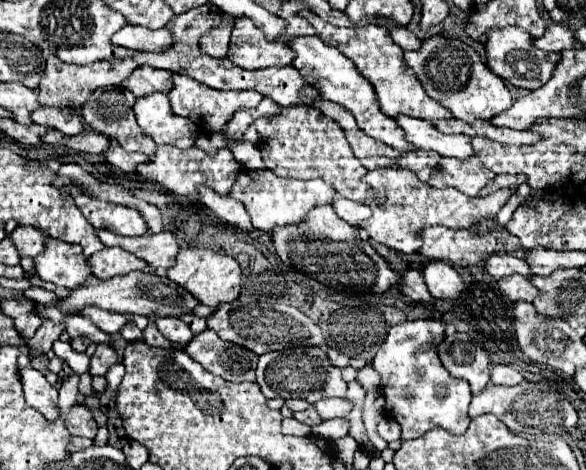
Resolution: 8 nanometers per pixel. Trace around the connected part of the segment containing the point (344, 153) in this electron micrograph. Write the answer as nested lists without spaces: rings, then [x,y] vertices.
[[[285,106],[277,116],[255,120],[255,128],[259,132],[259,150],[263,154],[265,166],[283,178],[323,178],[331,182],[335,190],[355,202],[385,202],[383,196],[371,194],[371,186],[363,182],[367,168],[355,158],[341,126],[327,118],[321,110],[309,106]]]

